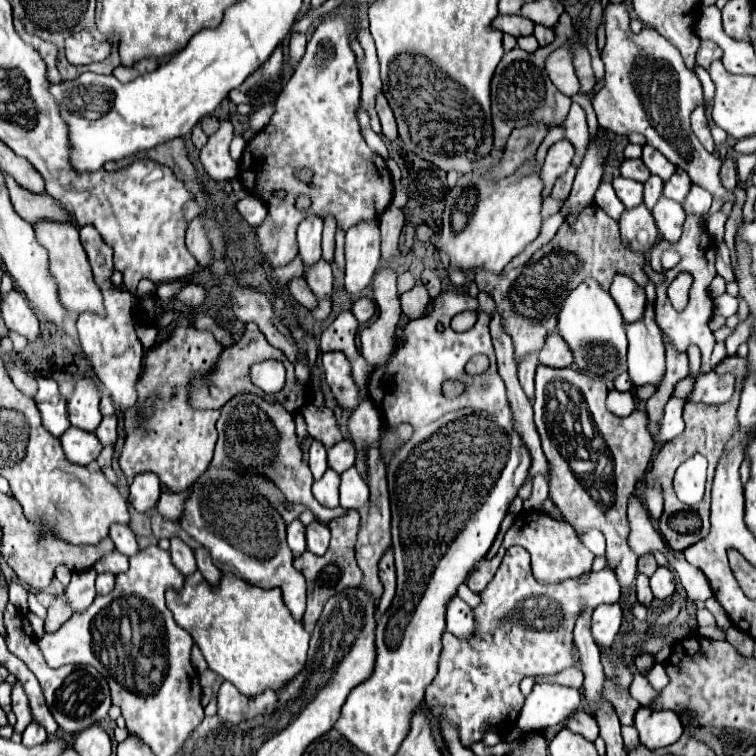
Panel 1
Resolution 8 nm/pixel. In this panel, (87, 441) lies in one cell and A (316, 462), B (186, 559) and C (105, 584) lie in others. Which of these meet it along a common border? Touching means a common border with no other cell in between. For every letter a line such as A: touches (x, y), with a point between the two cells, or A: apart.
A: apart
B: apart
C: apart

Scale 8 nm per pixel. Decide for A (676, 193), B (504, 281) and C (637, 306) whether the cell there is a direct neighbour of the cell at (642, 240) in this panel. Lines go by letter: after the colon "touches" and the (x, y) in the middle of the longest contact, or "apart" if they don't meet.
A: apart
B: touches (626, 245)
C: apart

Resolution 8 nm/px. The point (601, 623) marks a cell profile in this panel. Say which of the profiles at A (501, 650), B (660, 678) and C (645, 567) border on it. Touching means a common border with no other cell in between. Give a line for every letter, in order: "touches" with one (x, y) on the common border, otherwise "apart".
A: touches (608, 604)
B: apart
C: apart

